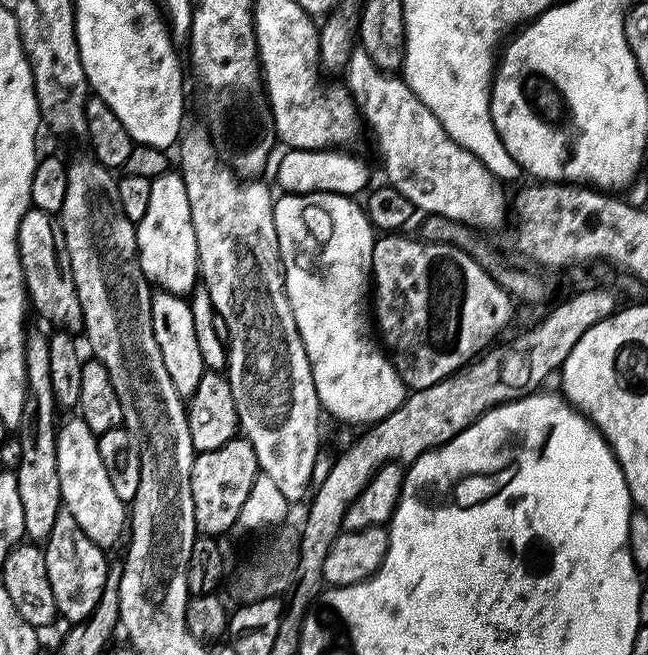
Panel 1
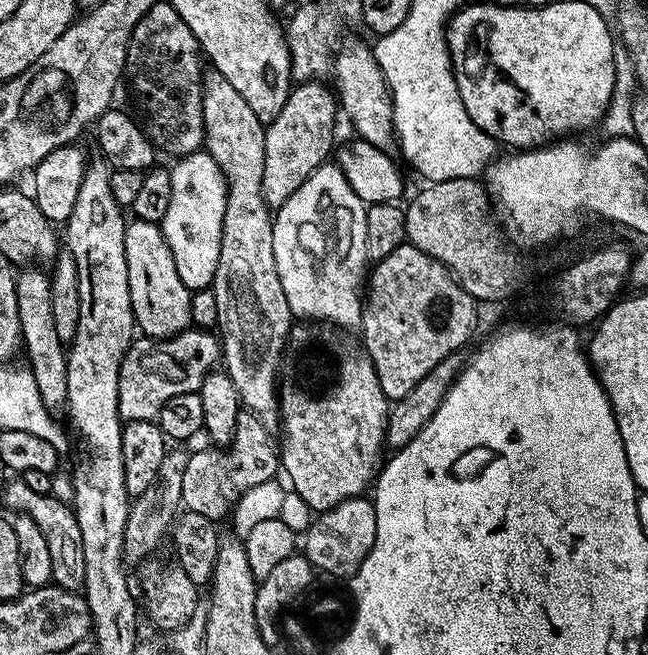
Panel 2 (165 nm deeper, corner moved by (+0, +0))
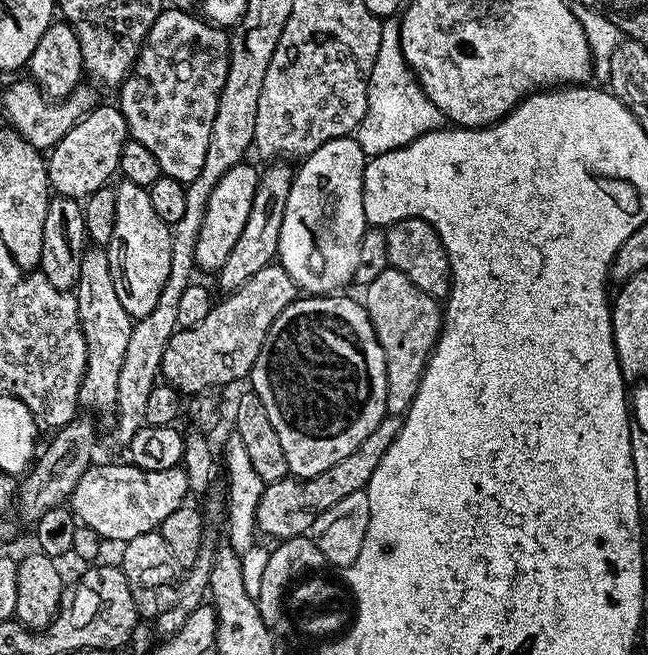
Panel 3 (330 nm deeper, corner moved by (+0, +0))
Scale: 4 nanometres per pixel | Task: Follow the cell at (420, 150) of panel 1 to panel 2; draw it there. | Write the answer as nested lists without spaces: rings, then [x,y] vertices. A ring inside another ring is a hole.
[[[346,44],[334,56],[334,76],[336,72],[334,88],[338,93],[339,107],[343,115],[344,112],[348,115],[348,120],[352,123],[352,128],[356,131],[355,135],[359,139],[365,140],[375,148],[391,149],[394,144],[392,94],[380,72],[376,53],[369,45],[367,48],[364,44]]]

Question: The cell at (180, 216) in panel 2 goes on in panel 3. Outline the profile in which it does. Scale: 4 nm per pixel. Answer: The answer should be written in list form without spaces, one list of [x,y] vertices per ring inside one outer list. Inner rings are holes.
[[[248,162],[233,166],[228,173],[214,186],[214,194],[210,194],[210,202],[206,202],[206,214],[202,218],[202,230],[198,230],[196,243],[196,268],[220,269],[230,258],[230,250],[234,250],[234,242],[238,242],[238,234],[242,234],[242,226],[250,218],[250,208],[254,206],[256,187],[260,185],[260,172],[252,169]]]

